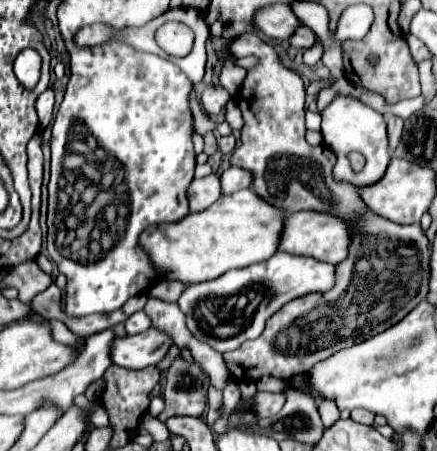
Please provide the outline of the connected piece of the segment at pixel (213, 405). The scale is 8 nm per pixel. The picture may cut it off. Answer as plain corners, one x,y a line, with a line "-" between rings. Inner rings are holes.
210,387
210,393
208,393
208,415
206,415
206,423
208,423
210,427
212,427
212,423
214,423
216,419
220,419
220,415
218,415
220,403
222,403
222,393
220,393
218,389

